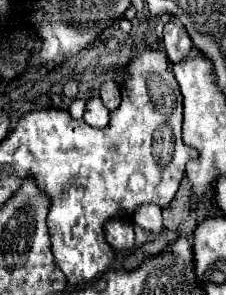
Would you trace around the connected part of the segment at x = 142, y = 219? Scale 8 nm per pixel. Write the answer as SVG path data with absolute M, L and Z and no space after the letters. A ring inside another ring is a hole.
M156 204L138 206L136 212L132 214L132 220L134 220L134 224L138 224L144 230L160 232L162 230L162 208Z

